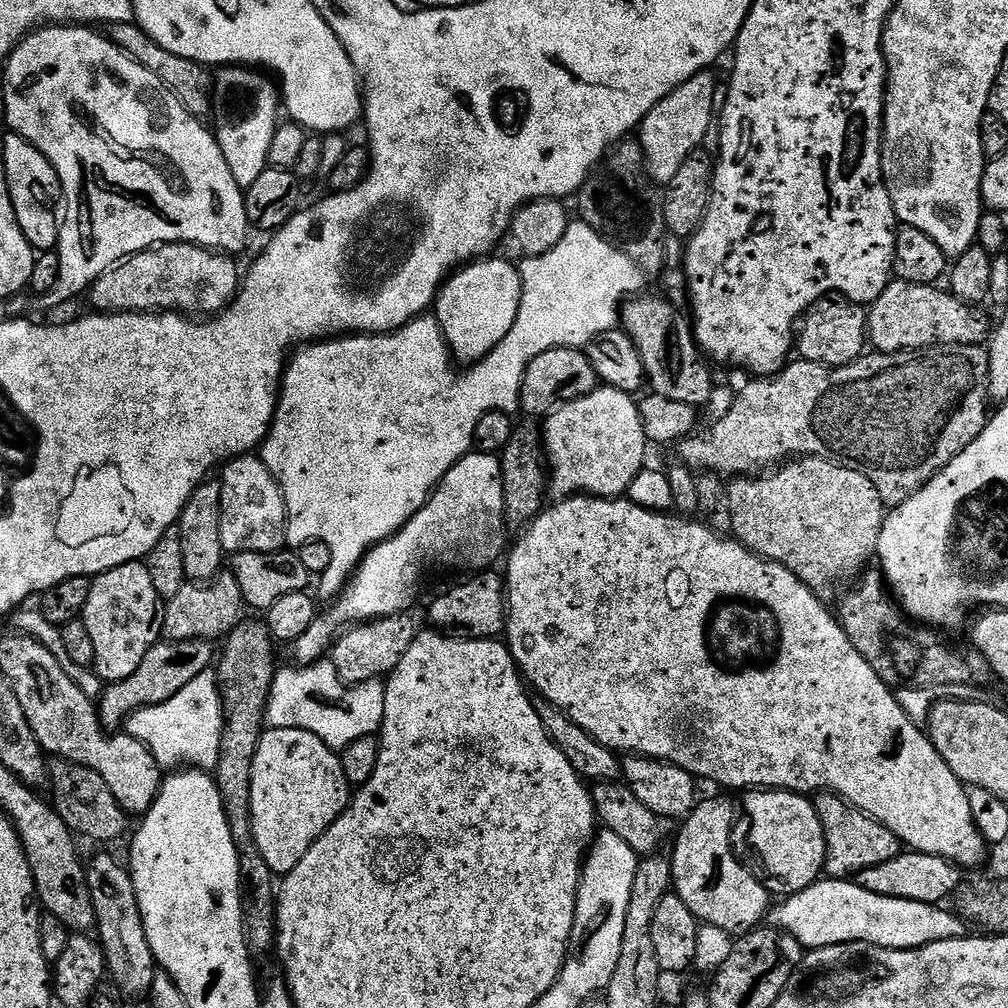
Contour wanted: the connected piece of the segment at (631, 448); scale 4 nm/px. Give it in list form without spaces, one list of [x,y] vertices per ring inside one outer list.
[[[598,386],[590,394],[560,405],[543,424],[543,454],[553,497],[583,494],[620,498],[646,467],[644,455],[650,449],[650,441],[642,426],[639,403],[627,392]]]

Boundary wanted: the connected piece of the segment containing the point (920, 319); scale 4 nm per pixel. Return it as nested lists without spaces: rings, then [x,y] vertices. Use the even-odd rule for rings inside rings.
[[[896,278],[886,286],[886,290],[882,290],[879,298],[867,309],[868,342],[877,353],[931,350],[946,344],[983,345],[994,327],[993,321],[988,321],[988,316],[983,310],[983,307],[967,304],[966,301],[953,296],[950,291],[940,289],[940,286],[911,284]]]

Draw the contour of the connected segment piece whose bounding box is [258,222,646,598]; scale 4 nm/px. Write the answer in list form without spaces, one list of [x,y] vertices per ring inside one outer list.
[[[583,222],[569,223],[566,234],[562,234],[562,242],[558,242],[558,246],[554,246],[554,250],[541,256],[529,256],[521,261],[519,261],[518,267],[520,278],[524,281],[524,289],[520,295],[518,318],[514,318],[514,326],[510,326],[510,334],[506,334],[506,338],[502,338],[502,342],[498,342],[498,346],[494,346],[490,350],[490,354],[486,354],[471,366],[465,367],[468,369],[464,373],[448,368],[448,360],[450,361],[448,342],[444,339],[444,331],[440,329],[440,323],[432,314],[418,316],[396,332],[345,334],[339,338],[329,338],[306,344],[287,361],[284,378],[280,381],[276,413],[272,419],[268,437],[264,439],[258,455],[264,461],[266,470],[270,470],[270,474],[274,474],[284,495],[288,511],[287,547],[292,550],[300,550],[303,544],[317,540],[318,543],[325,544],[329,554],[332,555],[332,561],[329,562],[328,569],[325,570],[324,577],[320,580],[320,592],[322,595],[328,596],[327,598],[335,598],[344,591],[344,586],[348,583],[352,573],[356,571],[357,564],[372,549],[372,545],[389,540],[407,520],[414,518],[414,514],[418,514],[418,510],[422,510],[428,497],[436,491],[436,487],[440,485],[440,479],[448,473],[450,466],[454,466],[465,454],[473,451],[474,426],[478,426],[482,414],[491,412],[512,414],[519,409],[524,371],[526,366],[530,366],[530,362],[534,362],[534,358],[538,358],[538,354],[546,354],[546,350],[551,348],[583,349],[598,334],[613,331],[620,323],[620,310],[624,301],[645,291],[644,271],[634,262],[630,262],[630,258],[626,258],[626,254],[622,254],[622,250],[618,250],[608,240],[602,239],[590,225]]]

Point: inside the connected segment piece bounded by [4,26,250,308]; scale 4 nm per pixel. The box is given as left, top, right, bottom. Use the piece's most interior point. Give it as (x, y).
(136, 170)

